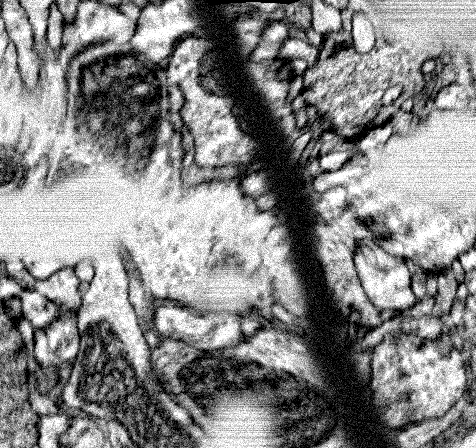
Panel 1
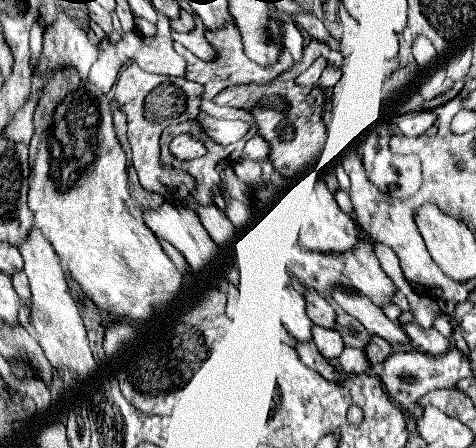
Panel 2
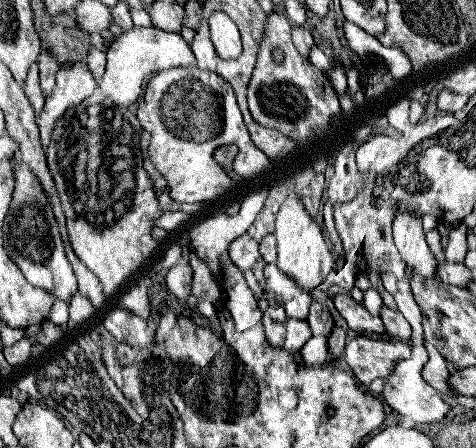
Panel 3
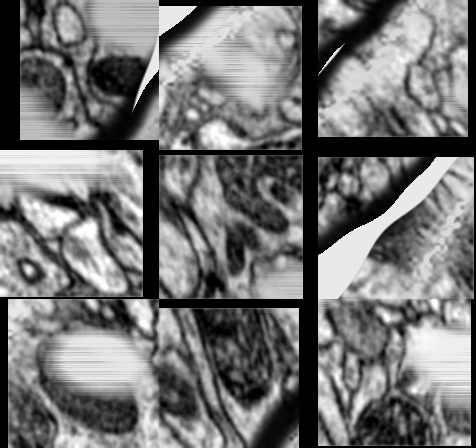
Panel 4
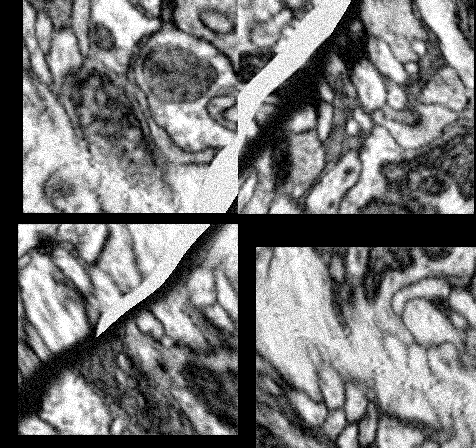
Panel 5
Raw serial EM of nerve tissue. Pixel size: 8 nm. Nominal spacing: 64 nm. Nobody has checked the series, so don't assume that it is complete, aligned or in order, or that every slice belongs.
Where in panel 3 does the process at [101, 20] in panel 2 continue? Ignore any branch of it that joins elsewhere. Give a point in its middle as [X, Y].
[94, 17]

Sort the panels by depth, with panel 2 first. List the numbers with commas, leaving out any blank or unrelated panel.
2, 1, 3, 4, 5

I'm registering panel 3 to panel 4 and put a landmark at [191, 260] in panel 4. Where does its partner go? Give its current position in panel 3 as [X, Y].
[324, 263]

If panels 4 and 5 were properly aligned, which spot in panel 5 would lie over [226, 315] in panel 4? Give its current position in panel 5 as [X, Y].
[103, 117]

